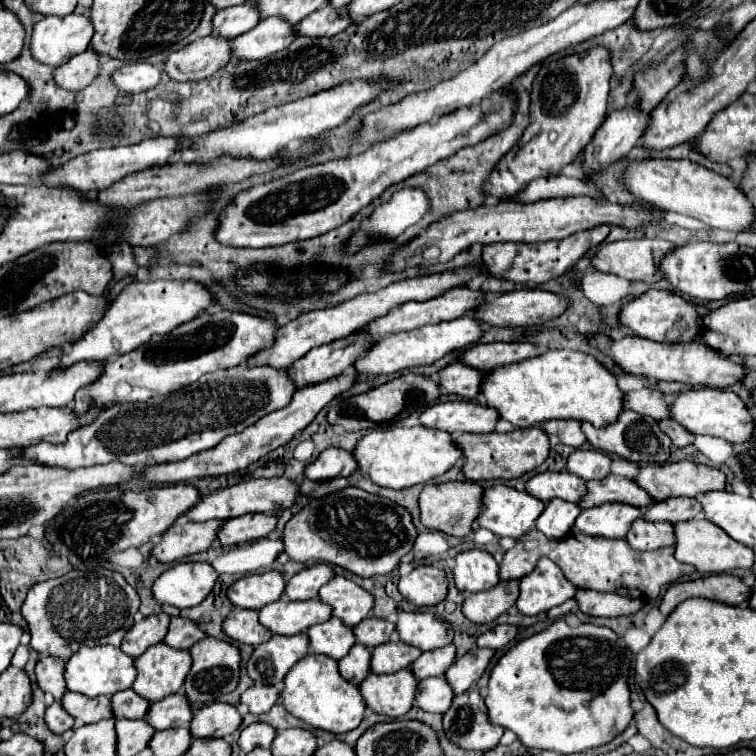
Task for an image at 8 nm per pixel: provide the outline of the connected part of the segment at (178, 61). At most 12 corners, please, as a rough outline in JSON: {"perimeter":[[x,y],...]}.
{"perimeter":[[205,36],[165,60],[175,82],[209,78],[225,66],[227,40]]}

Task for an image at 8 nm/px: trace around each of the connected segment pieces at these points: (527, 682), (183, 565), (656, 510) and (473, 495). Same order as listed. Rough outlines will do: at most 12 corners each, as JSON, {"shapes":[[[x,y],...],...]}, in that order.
{"shapes":[[[559,618],[493,666],[489,722],[527,748],[603,746],[633,654]],[[179,562],[155,580],[159,604],[191,608],[211,592],[207,562]],[[695,498],[653,502],[643,520],[683,522],[701,512]],[[477,482],[425,484],[421,524],[465,538],[481,512]]]}

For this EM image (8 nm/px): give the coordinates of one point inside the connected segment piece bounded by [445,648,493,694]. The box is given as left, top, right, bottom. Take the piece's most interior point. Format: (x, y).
(463, 673)

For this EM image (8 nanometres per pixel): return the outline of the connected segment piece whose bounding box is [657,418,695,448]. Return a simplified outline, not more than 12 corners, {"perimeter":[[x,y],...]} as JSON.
{"perimeter":[[659,420],[675,448],[693,444],[695,436],[675,420]]}

